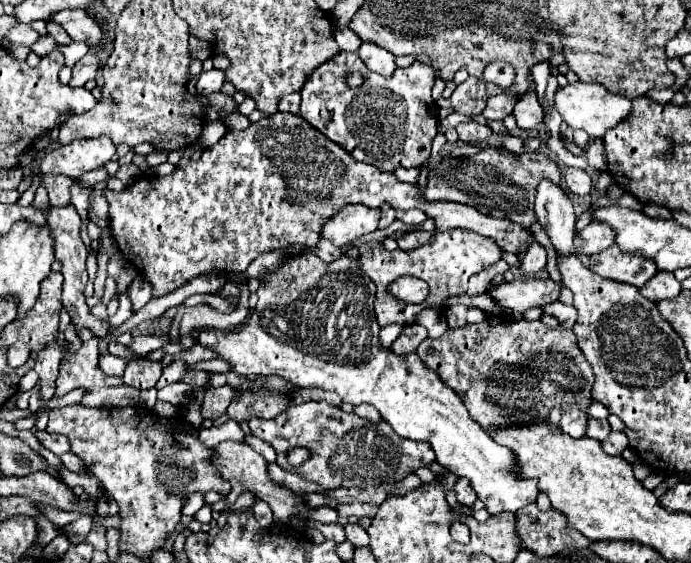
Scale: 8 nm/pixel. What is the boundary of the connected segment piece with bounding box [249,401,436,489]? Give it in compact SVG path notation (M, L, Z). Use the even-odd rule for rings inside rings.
M309 401L297 407L289 407L275 419L261 421L251 419L249 429L255 437L267 441L277 451L277 465L285 471L297 473L307 481L313 481L325 489L337 487L371 487L383 483L397 483L405 479L419 467L427 467L436 460L431 445L411 439L403 439L393 433L391 425L385 421L371 423L357 417L355 413L345 413L339 407L327 405L323 401ZM295 447L305 447L311 453L303 465L293 467L287 461L287 451Z

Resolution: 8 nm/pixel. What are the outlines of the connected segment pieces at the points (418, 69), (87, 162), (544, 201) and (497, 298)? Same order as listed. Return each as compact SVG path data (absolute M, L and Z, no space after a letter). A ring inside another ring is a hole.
M339 51L331 61L319 65L305 81L301 89L299 115L315 129L319 129L329 141L343 145L343 149L347 149L347 153L351 153L355 161L375 165L379 171L389 171L389 173L393 173L397 167L421 167L431 155L432 142L438 132L437 107L431 97L433 83L435 83L435 71L431 69L431 65L423 61L415 61L405 69L395 69L393 77L385 79L363 67L363 61L359 59L357 53ZM349 71L363 73L365 83L357 89L349 89L345 85L345 75Z
M95 137L91 141L73 141L63 147L55 147L41 157L41 173L67 175L71 179L81 177L105 165L115 155L115 145L109 137Z
M543 181L539 185L535 215L559 257L575 255L575 211L571 199L559 185L553 185L551 181Z
M513 279L511 283L489 285L487 295L499 309L527 311L537 305L549 305L559 297L559 283L553 279Z

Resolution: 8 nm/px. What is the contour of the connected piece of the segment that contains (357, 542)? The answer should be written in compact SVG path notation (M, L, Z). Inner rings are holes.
M345 525L345 533L347 533L347 539L355 545L355 547L364 547L369 544L369 535L367 531L361 527L361 525Z

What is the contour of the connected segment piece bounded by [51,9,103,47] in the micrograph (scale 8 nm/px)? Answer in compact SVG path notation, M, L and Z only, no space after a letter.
M83 9L61 11L61 13L53 15L51 21L59 23L67 31L67 35L71 37L71 41L77 41L77 43L83 41L89 47L99 47L103 43L103 31L101 31L101 27Z

